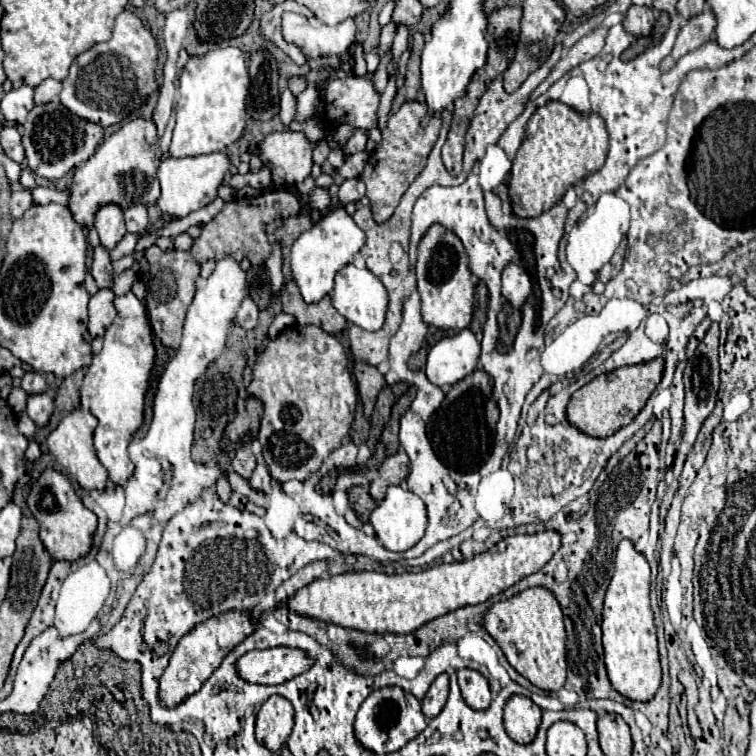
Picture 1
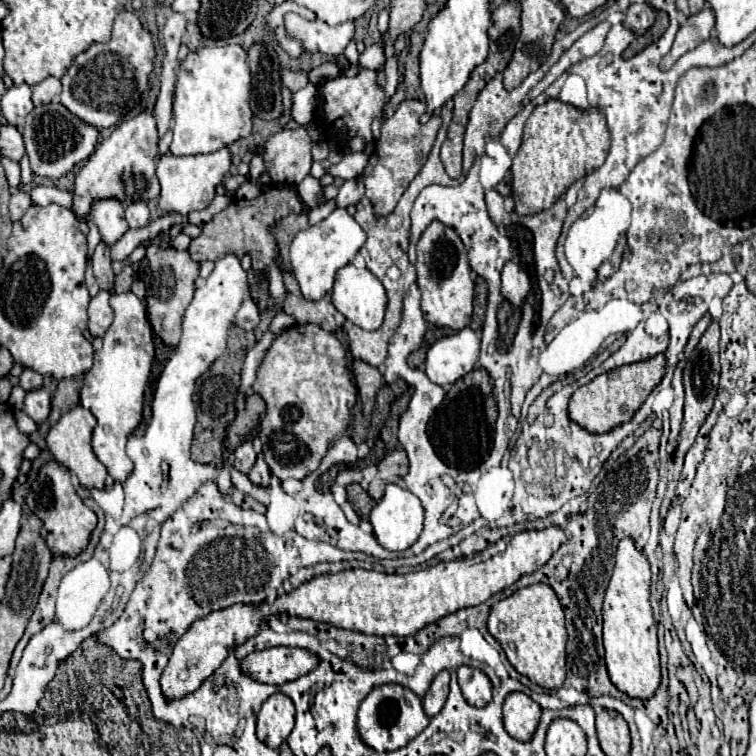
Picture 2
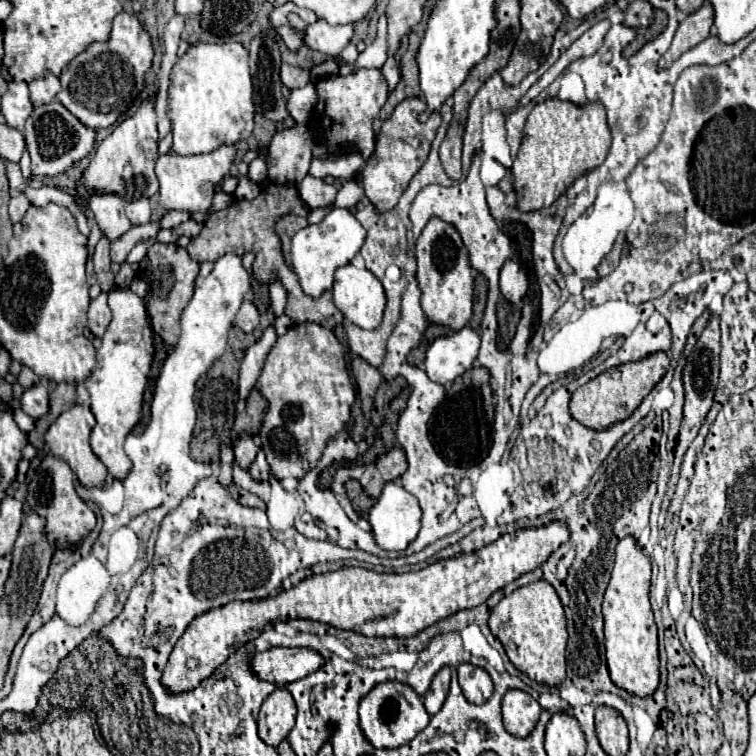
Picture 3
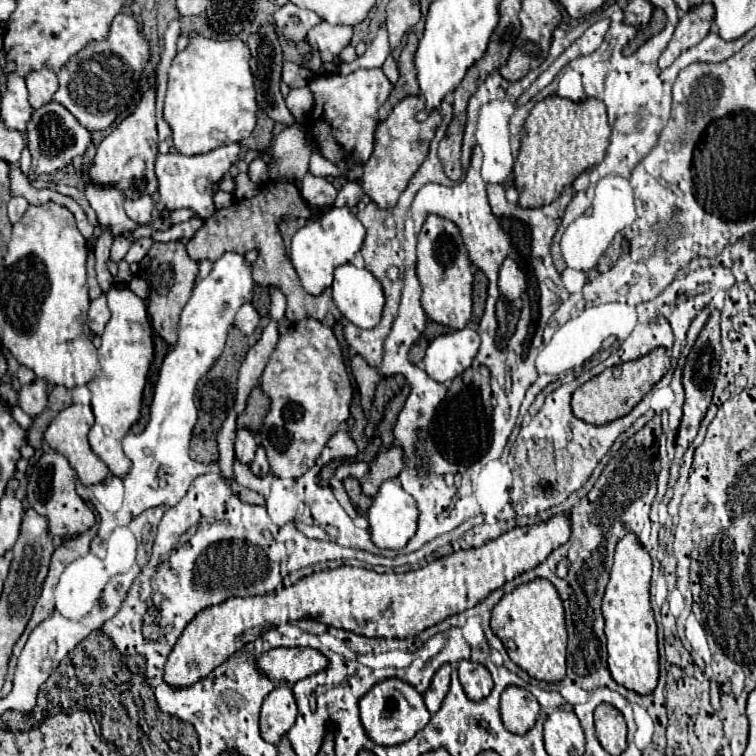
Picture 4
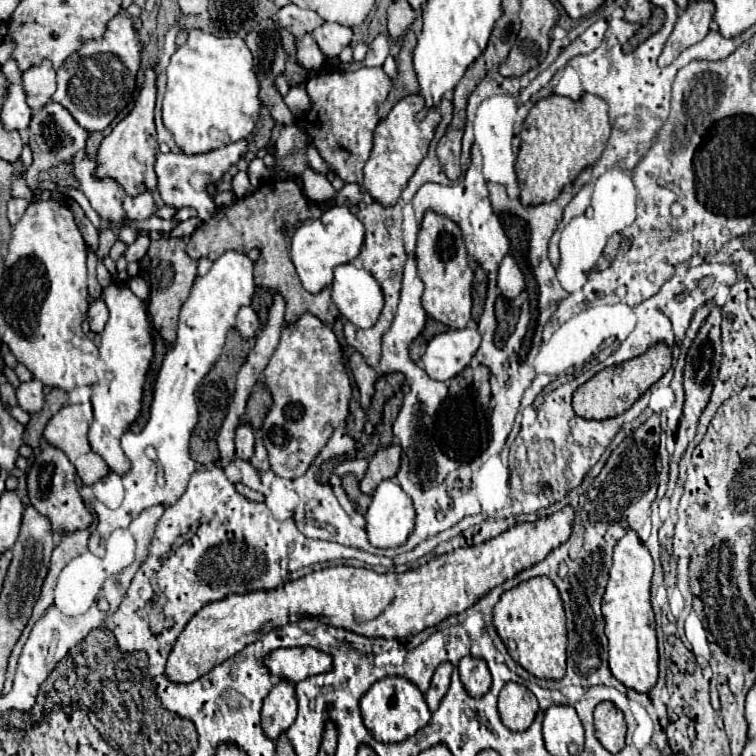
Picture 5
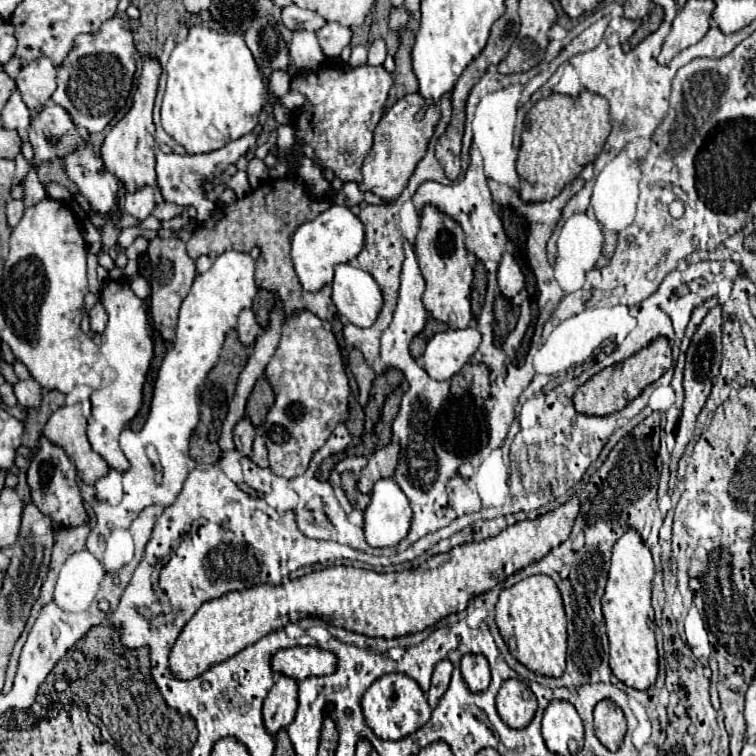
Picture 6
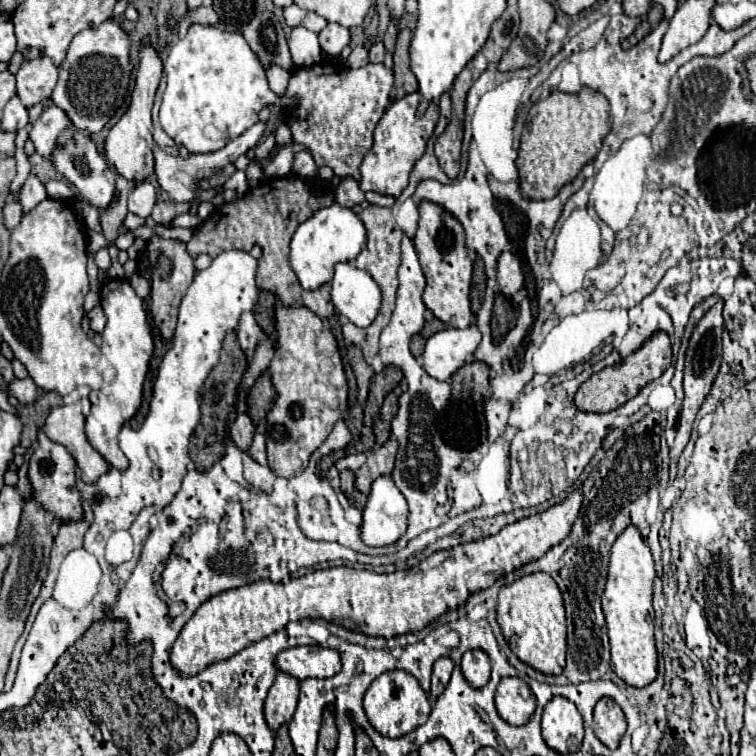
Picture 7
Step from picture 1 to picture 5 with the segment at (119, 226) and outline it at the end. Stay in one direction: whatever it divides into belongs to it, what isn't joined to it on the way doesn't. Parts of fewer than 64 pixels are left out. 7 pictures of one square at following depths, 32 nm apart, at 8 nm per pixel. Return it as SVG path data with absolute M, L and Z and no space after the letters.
M82 158L70 160L72 164L72 172L80 182L80 190L86 194L86 198L90 200L92 208L98 212L98 216L112 226L132 226L132 222L126 218L124 208L122 208L122 200L124 200L124 190L120 190L120 186L116 186L116 182L112 182L110 178L100 180L94 176L94 168L96 168L96 160L90 158Z

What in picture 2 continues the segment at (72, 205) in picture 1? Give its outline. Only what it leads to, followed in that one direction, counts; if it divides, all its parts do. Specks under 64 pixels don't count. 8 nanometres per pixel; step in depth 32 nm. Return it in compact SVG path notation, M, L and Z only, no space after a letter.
M142 112L136 118L122 122L102 144L98 144L96 152L88 158L88 162L80 168L74 178L72 190L72 212L78 220L90 220L92 206L96 200L118 200L124 206L130 202L150 202L160 194L160 184L156 178L158 164L158 132L156 120L152 112Z

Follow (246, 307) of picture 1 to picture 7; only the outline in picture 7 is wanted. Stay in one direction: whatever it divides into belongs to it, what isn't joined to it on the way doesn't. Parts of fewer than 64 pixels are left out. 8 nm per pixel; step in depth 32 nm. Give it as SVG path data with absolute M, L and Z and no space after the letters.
M244 312L240 316L240 324L238 324L238 342L242 346L242 350L252 356L252 350L256 348L258 338L262 336L262 328L256 324L254 314L252 312Z

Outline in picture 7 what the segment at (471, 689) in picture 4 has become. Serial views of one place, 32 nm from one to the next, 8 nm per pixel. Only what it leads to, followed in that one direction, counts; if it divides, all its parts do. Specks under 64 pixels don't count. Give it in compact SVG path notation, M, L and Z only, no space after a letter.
M468 650L462 656L462 674L472 688L484 688L490 680L490 662L482 650Z

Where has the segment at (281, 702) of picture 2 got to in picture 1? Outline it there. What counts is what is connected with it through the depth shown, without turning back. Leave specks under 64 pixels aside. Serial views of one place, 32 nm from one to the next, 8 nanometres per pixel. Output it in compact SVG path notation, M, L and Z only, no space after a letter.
M270 696L256 716L256 740L278 754L294 726L294 708L286 698Z

